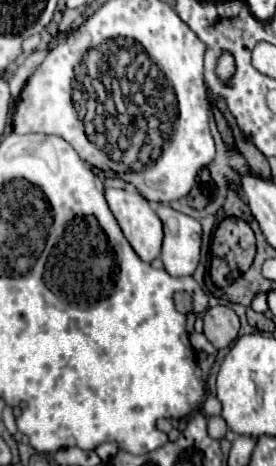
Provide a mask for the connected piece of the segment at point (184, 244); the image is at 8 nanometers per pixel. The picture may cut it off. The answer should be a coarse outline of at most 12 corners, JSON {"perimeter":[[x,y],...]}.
{"perimeter":[[164,204],[164,268],[192,274],[200,262],[200,222]]}

